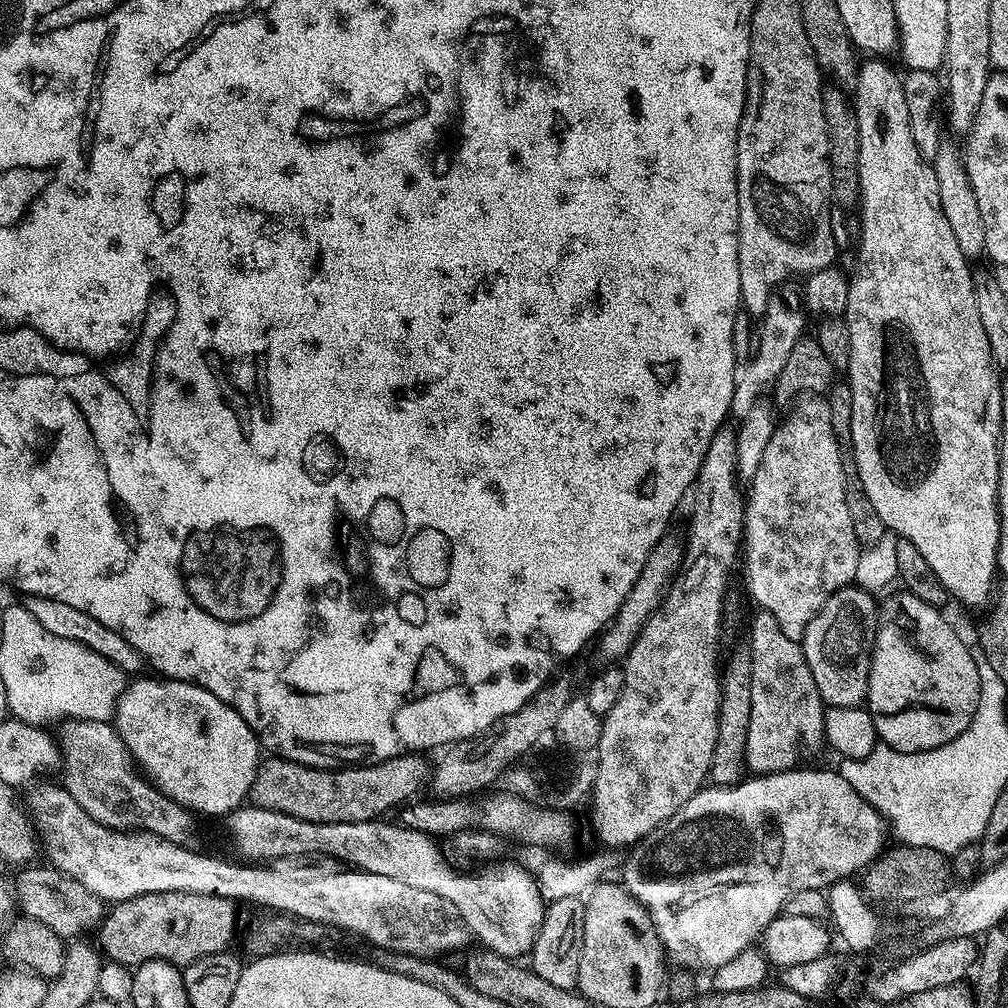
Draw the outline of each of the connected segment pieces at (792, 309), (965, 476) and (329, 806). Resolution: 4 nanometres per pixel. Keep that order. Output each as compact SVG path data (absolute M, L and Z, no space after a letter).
M788 290L777 291L768 303L767 310L758 324L758 339L754 351L747 362L741 363L734 374L734 398L732 399L731 415L743 418L750 414L761 403L763 396L767 397L778 382L778 374L782 374L782 366L790 358L794 346L805 335L805 309L799 295Z
M868 58L860 65L858 82L854 89L854 111L858 122L858 174L860 175L860 207L858 219L862 226L860 243L856 256L856 273L851 273L848 281L848 301L842 317L848 325L850 334L850 358L846 369L846 383L852 391L854 414L850 422L854 458L858 462L858 474L870 498L878 518L882 518L885 529L901 540L914 542L914 547L922 553L922 558L930 565L930 570L942 582L953 601L965 604L968 608L980 608L991 601L994 596L992 579L997 579L998 565L996 559L1000 553L1000 419L1004 416L1004 404L1000 401L1000 380L998 369L992 363L990 341L986 339L986 330L978 319L978 302L976 301L976 284L972 272L968 269L969 257L962 254L946 214L942 214L942 202L938 198L938 178L935 167L918 154L918 145L910 131L910 109L906 106L904 81L901 73L896 73L883 59Z
M407 752L405 756L395 756L389 760L381 760L378 764L357 764L355 766L333 766L331 768L312 768L308 764L300 764L297 760L283 758L265 759L256 772L252 783L250 800L257 808L274 810L282 814L290 814L294 818L302 818L306 822L366 822L383 817L383 812L399 809L409 803L417 795L423 784L430 780L429 757L424 754Z

